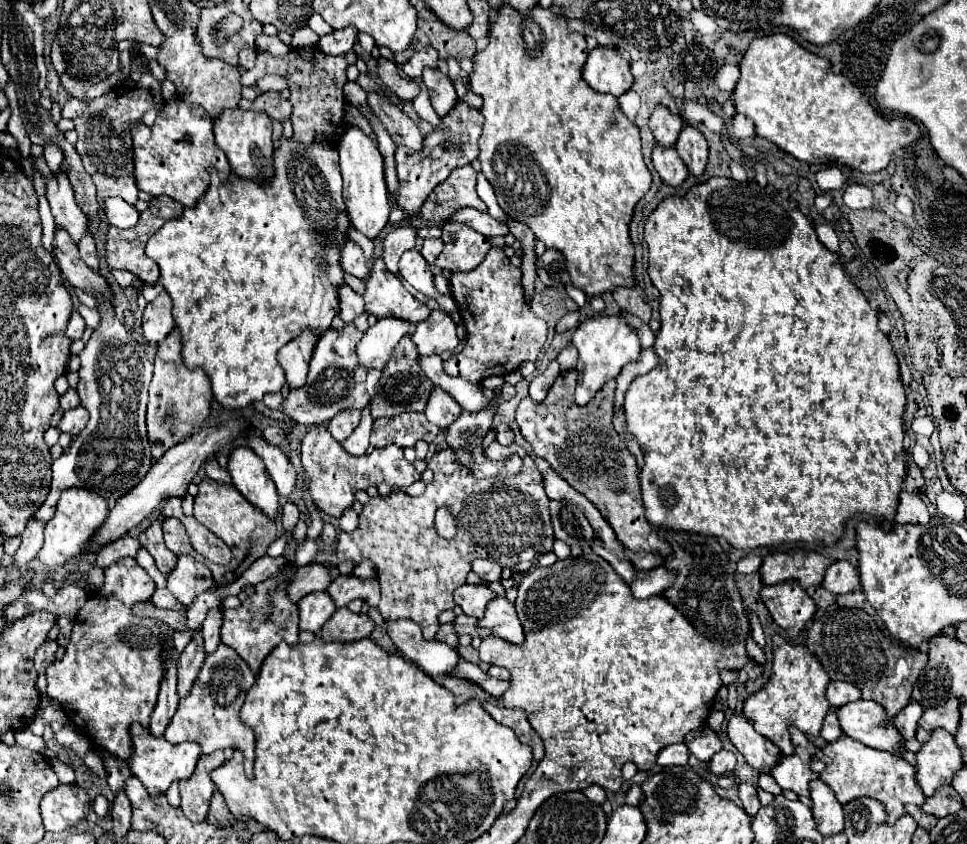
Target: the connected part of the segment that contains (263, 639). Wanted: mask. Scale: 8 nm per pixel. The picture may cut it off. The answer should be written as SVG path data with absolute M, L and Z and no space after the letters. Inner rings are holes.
M298 521L296 529L292 531L292 541L286 545L284 557L288 559L288 563L284 567L280 567L280 571L268 579L258 583L254 589L254 595L242 603L238 609L228 609L224 611L224 623L222 623L222 643L226 643L228 647L236 649L238 655L250 665L250 669L254 673L258 673L264 657L280 643L286 641L290 645L298 643L298 605L292 603L292 599L288 599L288 583L292 583L292 579L280 579L284 577L284 573L288 569L296 567L296 547L306 539L306 529L308 525L304 521Z

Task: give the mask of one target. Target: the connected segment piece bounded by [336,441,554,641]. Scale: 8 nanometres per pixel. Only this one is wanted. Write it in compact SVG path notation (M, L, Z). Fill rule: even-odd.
M492 441L485 450L485 456L492 461L504 459L510 453L518 453L524 459L522 471L508 481L482 481L456 459L454 451L442 449L428 463L428 467L434 469L434 481L426 485L420 497L412 497L404 491L386 497L370 497L358 515L358 527L338 537L336 551L340 561L354 559L360 563L360 559L368 557L376 565L382 589L378 609L384 619L412 619L422 627L424 639L432 641L440 627L438 615L456 607L452 593L456 587L464 585L474 551L492 551L492 557L500 553L502 561L514 561L516 555L518 561L532 561L534 555L552 551L554 531L548 509L550 499L536 463L518 443L504 447ZM466 489L470 489L470 497ZM440 505L450 507L457 521L458 533L450 541L438 537L434 531L434 513Z

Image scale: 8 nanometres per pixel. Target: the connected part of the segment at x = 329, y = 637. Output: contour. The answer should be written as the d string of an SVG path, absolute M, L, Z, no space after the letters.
M340 607L334 611L334 615L324 623L320 635L326 641L352 641L370 637L376 629L374 621L366 613L352 613L348 607Z

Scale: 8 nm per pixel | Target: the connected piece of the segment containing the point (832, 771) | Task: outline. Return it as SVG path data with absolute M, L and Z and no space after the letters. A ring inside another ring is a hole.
M842 735L840 739L826 743L822 747L822 753L830 759L830 763L824 763L822 759L814 757L810 761L812 771L818 773L818 777L836 793L836 799L840 803L848 803L858 797L874 797L880 803L884 803L886 813L888 813L888 823L896 823L906 811L904 805L922 805L924 803L924 793L920 791L916 779L914 779L914 769L908 765L900 755L890 755L872 747L866 747L848 735Z

